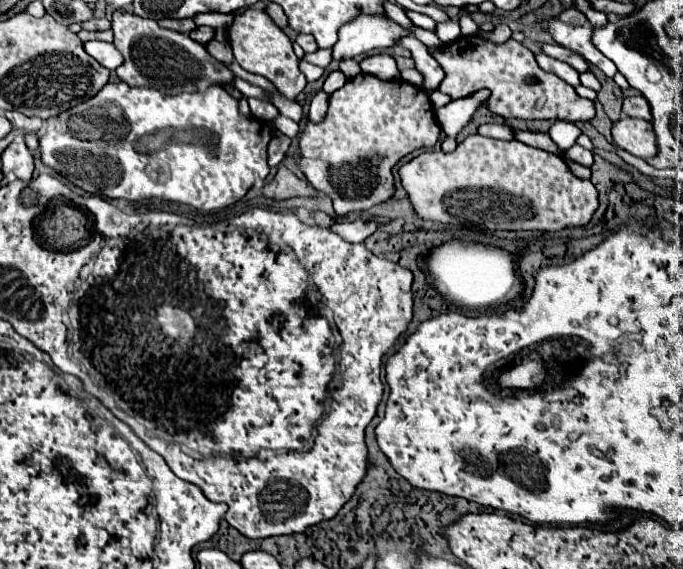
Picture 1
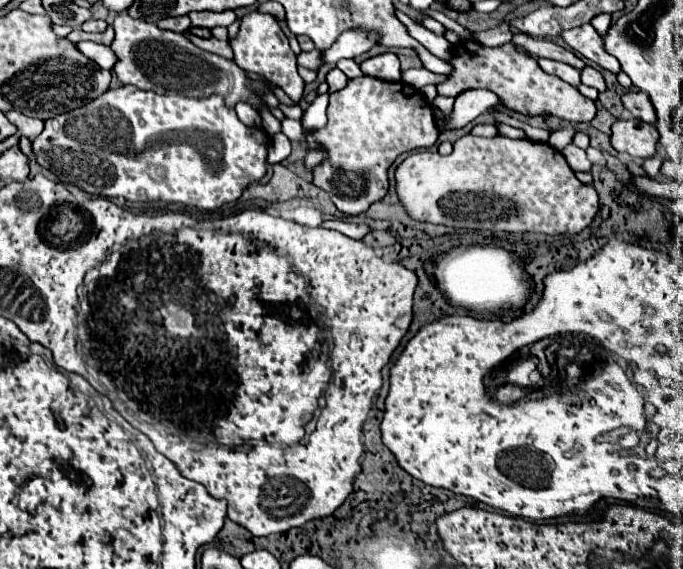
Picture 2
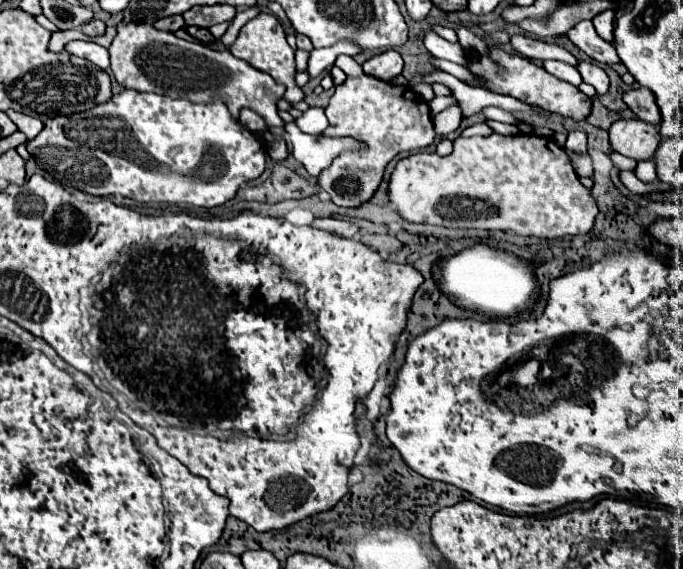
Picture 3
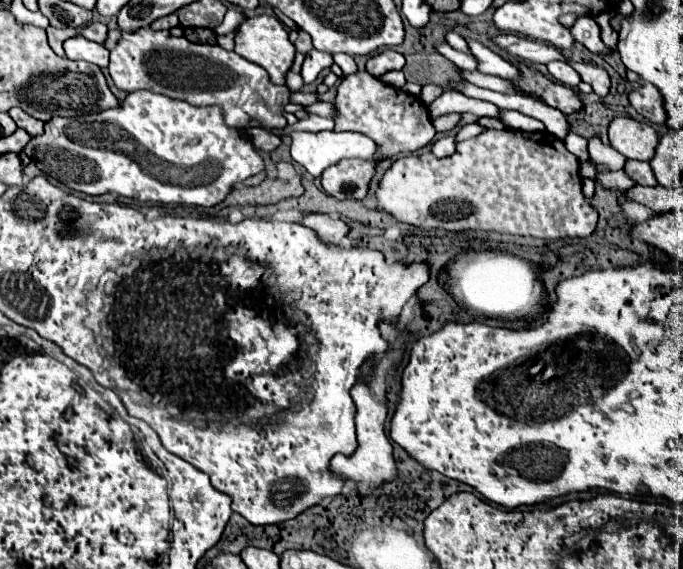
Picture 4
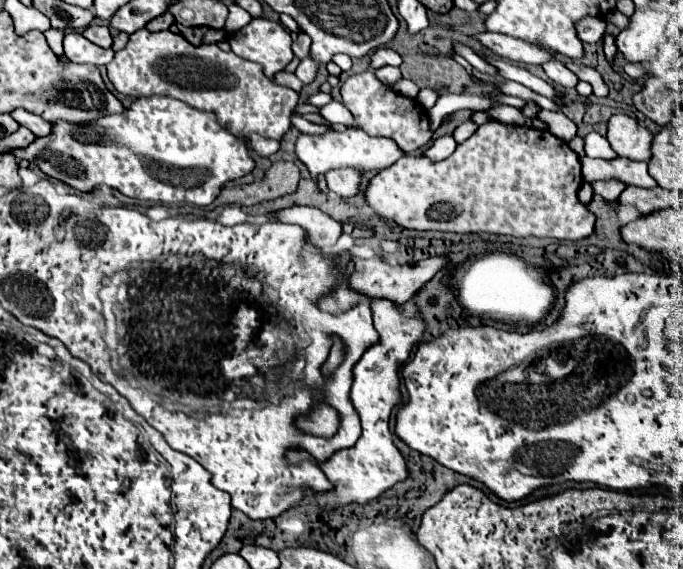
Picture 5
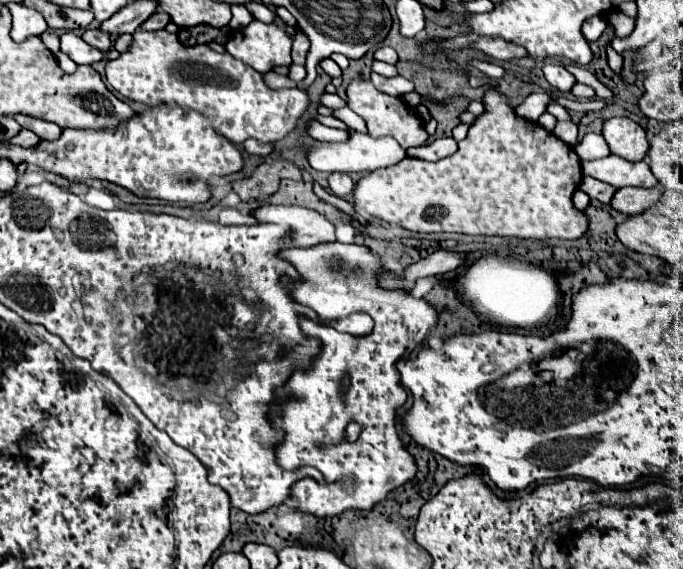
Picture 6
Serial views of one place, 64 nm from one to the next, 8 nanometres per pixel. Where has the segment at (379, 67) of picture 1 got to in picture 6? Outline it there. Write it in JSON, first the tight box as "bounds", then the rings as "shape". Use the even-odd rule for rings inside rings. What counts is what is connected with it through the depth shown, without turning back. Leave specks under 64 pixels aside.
{"bounds":[374,46,398,64],"shape":[[[384,46],[384,48],[378,48],[378,50],[374,52],[374,60],[388,62],[388,64],[396,64],[396,62],[398,62],[398,54],[396,54],[392,48]]]}

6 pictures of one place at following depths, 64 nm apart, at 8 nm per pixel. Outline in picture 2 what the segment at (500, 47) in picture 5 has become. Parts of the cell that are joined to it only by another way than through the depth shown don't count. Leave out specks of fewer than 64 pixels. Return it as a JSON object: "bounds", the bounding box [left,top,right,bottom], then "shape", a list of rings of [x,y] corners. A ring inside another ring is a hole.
{"bounds":[512,32,586,70],"shape":[[[517,32],[513,35],[512,42],[518,46],[518,48],[524,48],[528,54],[532,54],[534,58],[550,58],[550,60],[558,60],[558,62],[566,62],[578,70],[582,70],[586,64],[582,62],[582,58],[578,58],[574,52],[554,44],[554,42],[548,42],[548,40],[542,40],[542,38],[532,38],[524,32]]]}

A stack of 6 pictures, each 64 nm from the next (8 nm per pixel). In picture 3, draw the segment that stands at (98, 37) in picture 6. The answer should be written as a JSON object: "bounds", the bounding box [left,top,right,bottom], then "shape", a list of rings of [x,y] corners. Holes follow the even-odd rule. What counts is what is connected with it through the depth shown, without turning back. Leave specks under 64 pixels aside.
{"bounds":[82,20,106,36],"shape":[[[90,20],[88,24],[82,26],[82,32],[88,36],[102,36],[106,30],[106,24],[102,20]]]}

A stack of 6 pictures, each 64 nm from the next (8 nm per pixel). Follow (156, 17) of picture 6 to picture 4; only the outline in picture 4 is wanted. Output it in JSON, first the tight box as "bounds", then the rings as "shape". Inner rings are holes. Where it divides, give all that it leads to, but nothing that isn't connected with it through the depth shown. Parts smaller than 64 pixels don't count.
{"bounds":[152,14,180,30],"shape":[[[170,14],[170,16],[164,16],[164,18],[158,18],[158,20],[152,22],[152,28],[154,28],[154,30],[170,30],[170,28],[174,28],[174,26],[180,26],[176,14]]]}

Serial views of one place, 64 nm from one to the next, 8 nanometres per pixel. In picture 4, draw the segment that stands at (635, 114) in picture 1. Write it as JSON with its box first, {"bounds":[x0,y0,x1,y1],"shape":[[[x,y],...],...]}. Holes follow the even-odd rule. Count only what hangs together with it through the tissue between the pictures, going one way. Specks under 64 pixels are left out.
{"bounds":[628,84,664,124],"shape":[[[642,84],[638,90],[628,94],[628,102],[634,106],[638,114],[642,114],[652,124],[664,124],[664,100],[660,100],[660,92],[652,88],[652,84]]]}

